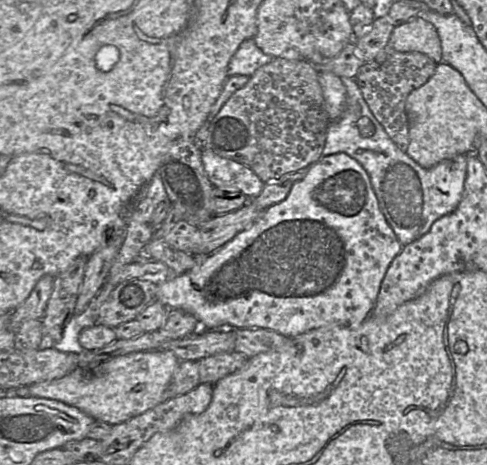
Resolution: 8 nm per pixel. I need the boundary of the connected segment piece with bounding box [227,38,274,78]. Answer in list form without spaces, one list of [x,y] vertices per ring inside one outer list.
[[[249,38],[240,44],[231,57],[228,63],[227,74],[228,76],[246,75],[250,78],[258,68],[270,63],[273,59],[273,56],[261,51],[253,38]]]

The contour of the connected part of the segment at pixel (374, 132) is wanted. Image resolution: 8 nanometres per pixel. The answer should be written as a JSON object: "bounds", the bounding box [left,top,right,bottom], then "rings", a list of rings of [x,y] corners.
{"bounds":[322,77,467,246],"rings":[[[340,77],[346,88],[346,106],[341,116],[329,123],[322,156],[345,153],[367,172],[379,208],[399,242],[404,246],[430,229],[440,217],[458,206],[466,178],[467,155],[444,159],[425,169],[402,152],[372,115],[353,78]]]}

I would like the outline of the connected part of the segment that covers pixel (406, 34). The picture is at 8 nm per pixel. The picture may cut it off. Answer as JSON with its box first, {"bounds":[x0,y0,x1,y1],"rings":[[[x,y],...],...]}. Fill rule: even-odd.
{"bounds":[388,17,442,63],"rings":[[[415,17],[395,26],[388,44],[399,52],[420,52],[435,63],[442,61],[441,41],[435,27],[421,17]]]}

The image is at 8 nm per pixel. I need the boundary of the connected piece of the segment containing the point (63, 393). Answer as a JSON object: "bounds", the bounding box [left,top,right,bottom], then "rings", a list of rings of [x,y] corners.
{"bounds":[29,349,179,425],"rings":[[[153,349],[132,352],[115,356],[90,368],[77,368],[59,379],[34,383],[29,386],[29,396],[59,400],[79,408],[94,420],[115,425],[161,403],[162,395],[169,386],[178,364],[179,359],[169,350]]]}

